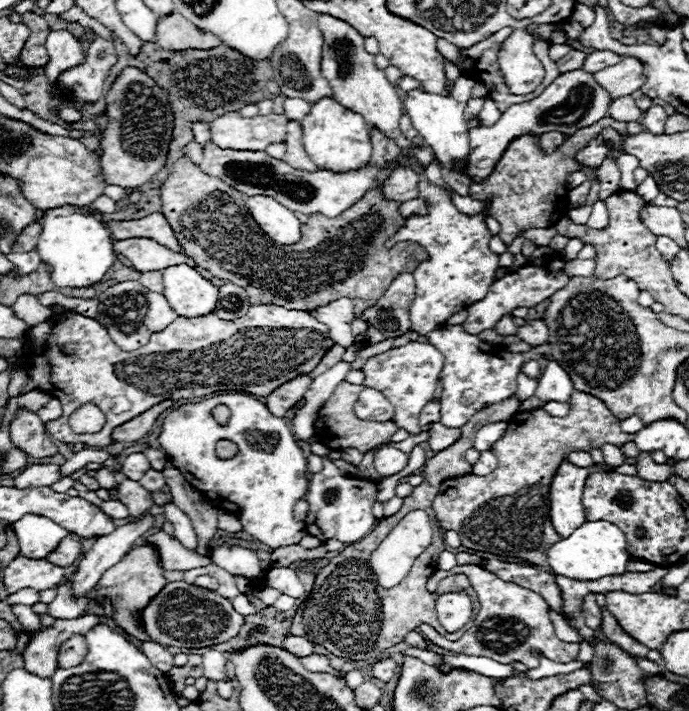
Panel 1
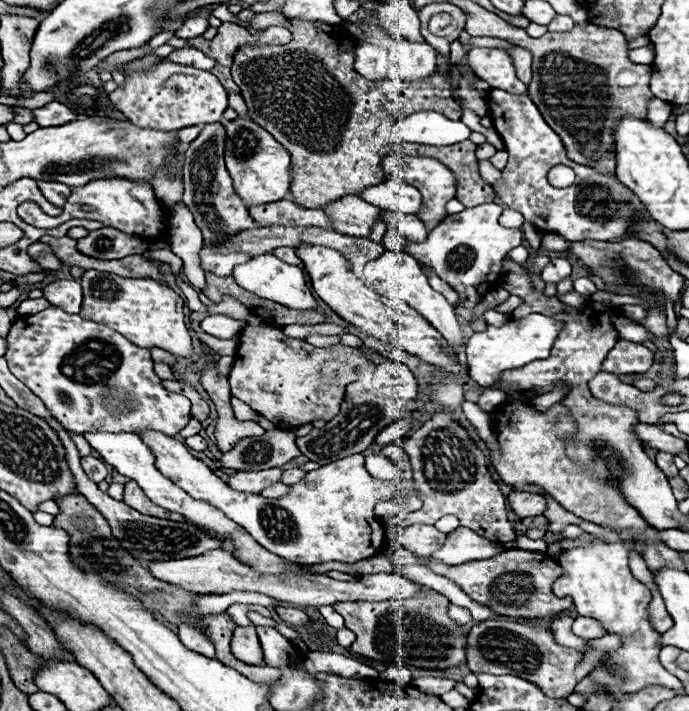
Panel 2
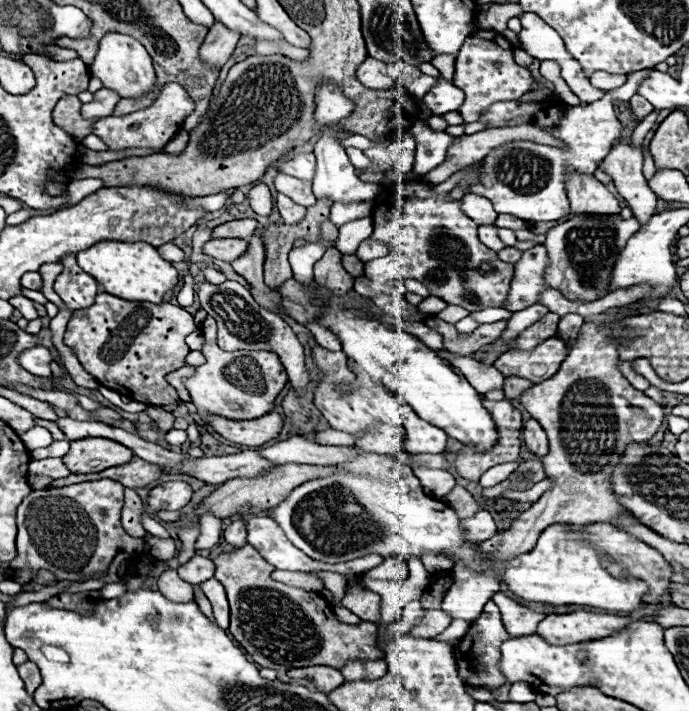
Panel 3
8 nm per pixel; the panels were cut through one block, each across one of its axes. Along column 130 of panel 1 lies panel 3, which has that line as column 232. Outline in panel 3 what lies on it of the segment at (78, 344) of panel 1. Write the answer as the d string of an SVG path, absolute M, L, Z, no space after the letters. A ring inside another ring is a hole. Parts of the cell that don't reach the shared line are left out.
M206 316L202 322L204 348L202 354L206 362L196 366L196 372L184 380L190 390L192 402L198 408L198 414L206 418L208 414L218 414L230 420L252 420L272 412L276 396L288 382L286 370L280 364L274 352L256 350L256 352L224 352L216 344L216 322L212 316Z

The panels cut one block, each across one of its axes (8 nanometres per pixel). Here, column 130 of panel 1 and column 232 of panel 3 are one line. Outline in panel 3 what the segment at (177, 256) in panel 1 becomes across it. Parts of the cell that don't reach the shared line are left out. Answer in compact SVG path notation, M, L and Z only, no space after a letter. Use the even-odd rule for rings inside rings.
M214 238L204 244L204 254L232 264L242 252L246 252L248 240L238 240L238 238Z

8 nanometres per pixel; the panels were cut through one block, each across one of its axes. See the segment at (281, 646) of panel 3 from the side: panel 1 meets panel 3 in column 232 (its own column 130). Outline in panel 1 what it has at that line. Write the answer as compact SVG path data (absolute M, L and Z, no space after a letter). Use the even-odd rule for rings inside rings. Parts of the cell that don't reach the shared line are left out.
M146 544L146 546L138 546L132 548L118 564L114 564L112 568L108 568L104 572L104 576L100 578L96 592L94 592L94 602L102 602L106 596L112 600L114 606L114 614L112 620L118 628L122 628L128 636L144 642L152 642L152 638L144 632L144 628L140 626L140 612L150 604L150 600L164 588L164 578L162 578L162 566L158 562L156 552Z

